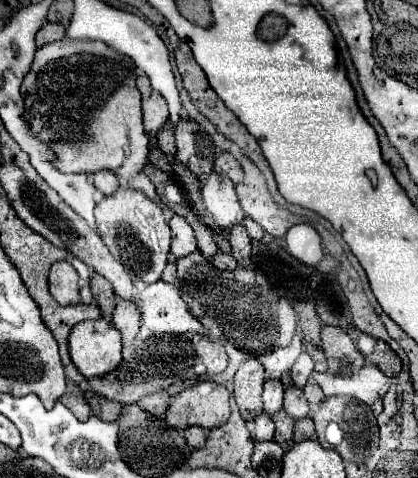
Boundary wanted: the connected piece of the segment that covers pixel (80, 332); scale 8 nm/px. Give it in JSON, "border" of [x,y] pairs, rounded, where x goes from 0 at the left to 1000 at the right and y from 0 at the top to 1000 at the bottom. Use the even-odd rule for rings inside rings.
{"border":[[[249,667],[196,672],[167,697],[167,747],[206,789],[244,789],[273,776],[292,751],[287,692]]]}

